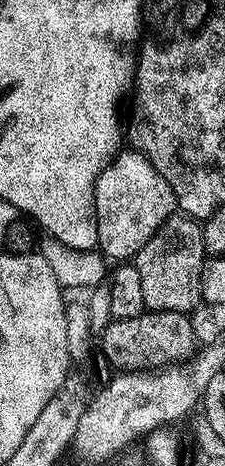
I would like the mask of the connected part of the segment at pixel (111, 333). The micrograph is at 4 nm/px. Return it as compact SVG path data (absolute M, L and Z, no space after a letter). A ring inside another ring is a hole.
M146 310L140 317L112 320L99 335L99 340L101 340L101 351L105 354L106 361L111 366L117 367L113 369L121 373L149 373L154 369L180 365L192 359L199 350L198 339L192 331L192 321L184 311Z

